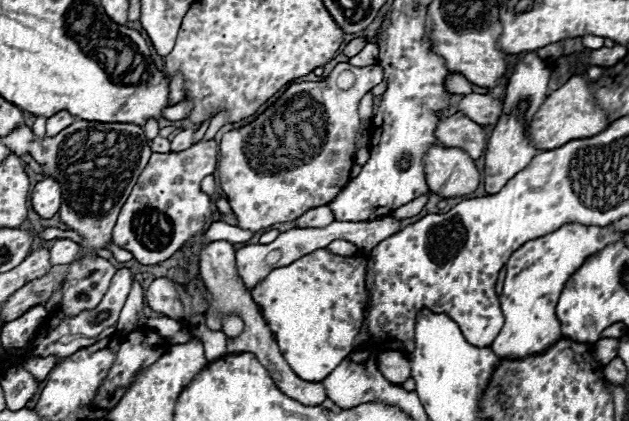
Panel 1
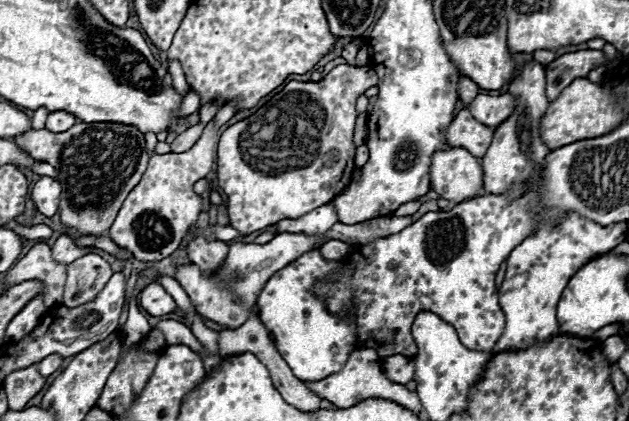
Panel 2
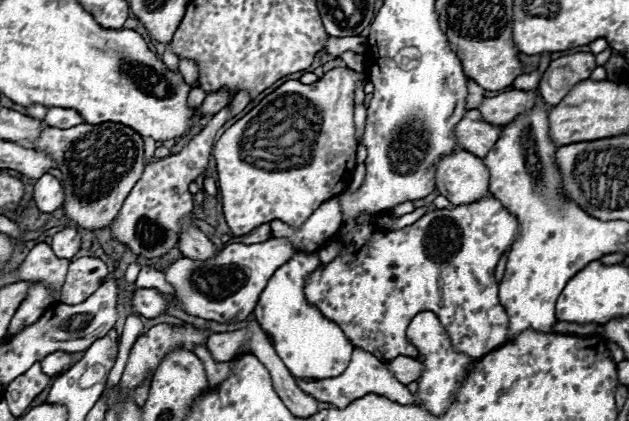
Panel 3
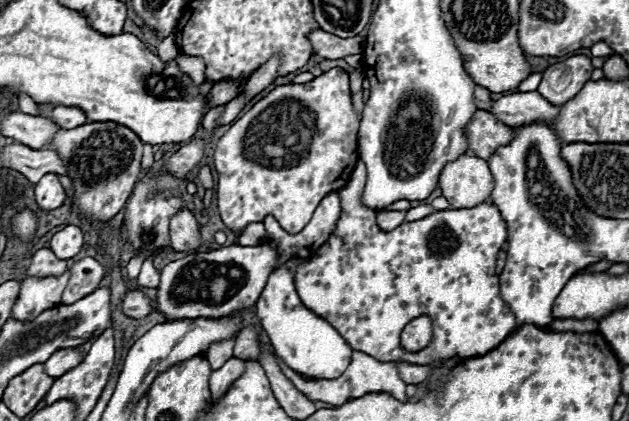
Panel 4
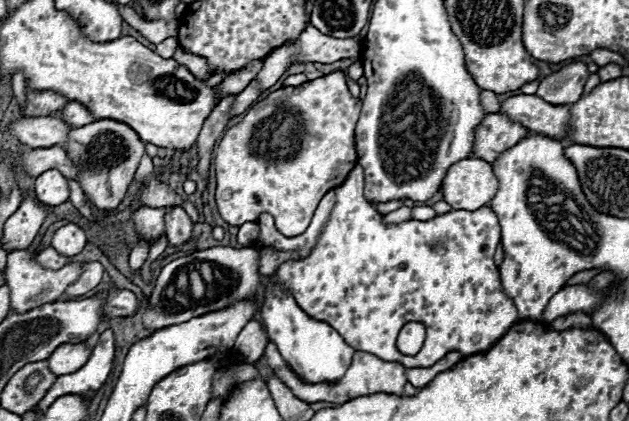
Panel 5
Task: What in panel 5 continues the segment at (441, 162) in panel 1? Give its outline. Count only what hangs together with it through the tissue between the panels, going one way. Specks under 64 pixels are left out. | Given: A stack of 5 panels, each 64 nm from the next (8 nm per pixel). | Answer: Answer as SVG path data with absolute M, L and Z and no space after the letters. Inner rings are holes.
M466 158L448 168L442 182L444 200L454 210L478 210L486 206L498 192L498 178L488 162Z

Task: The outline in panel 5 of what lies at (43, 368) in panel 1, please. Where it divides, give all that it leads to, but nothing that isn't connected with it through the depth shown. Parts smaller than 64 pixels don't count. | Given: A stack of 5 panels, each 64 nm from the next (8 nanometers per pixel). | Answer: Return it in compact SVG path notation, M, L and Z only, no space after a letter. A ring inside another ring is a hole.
M84 342L62 344L48 358L50 370L56 376L64 376L66 372L76 372L78 368L82 368L82 364L86 364L86 360L90 358L90 352L92 348L88 348Z

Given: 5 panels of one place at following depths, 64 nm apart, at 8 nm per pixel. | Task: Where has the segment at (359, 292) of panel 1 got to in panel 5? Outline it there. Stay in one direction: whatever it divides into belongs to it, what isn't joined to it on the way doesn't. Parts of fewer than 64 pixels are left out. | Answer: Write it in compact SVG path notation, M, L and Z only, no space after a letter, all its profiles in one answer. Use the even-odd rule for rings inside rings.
M272 282L266 284L264 300L260 302L260 314L262 324L270 336L270 342L274 342L286 360L286 364L298 374L300 380L306 384L322 384L322 382L334 382L340 380L346 370L352 366L354 348L350 348L344 338L326 322L312 320L290 294L282 292L280 288L274 288Z

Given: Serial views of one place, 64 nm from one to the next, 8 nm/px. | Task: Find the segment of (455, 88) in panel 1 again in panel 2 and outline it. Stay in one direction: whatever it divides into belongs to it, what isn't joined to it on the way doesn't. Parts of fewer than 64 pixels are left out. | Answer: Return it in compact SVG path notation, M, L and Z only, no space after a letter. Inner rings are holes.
M462 76L462 78L460 78L458 92L460 92L460 100L462 100L462 104L464 104L464 106L470 106L470 104L472 104L472 100L480 94L480 92L478 92L478 86L476 86L470 78L466 78L466 76Z

